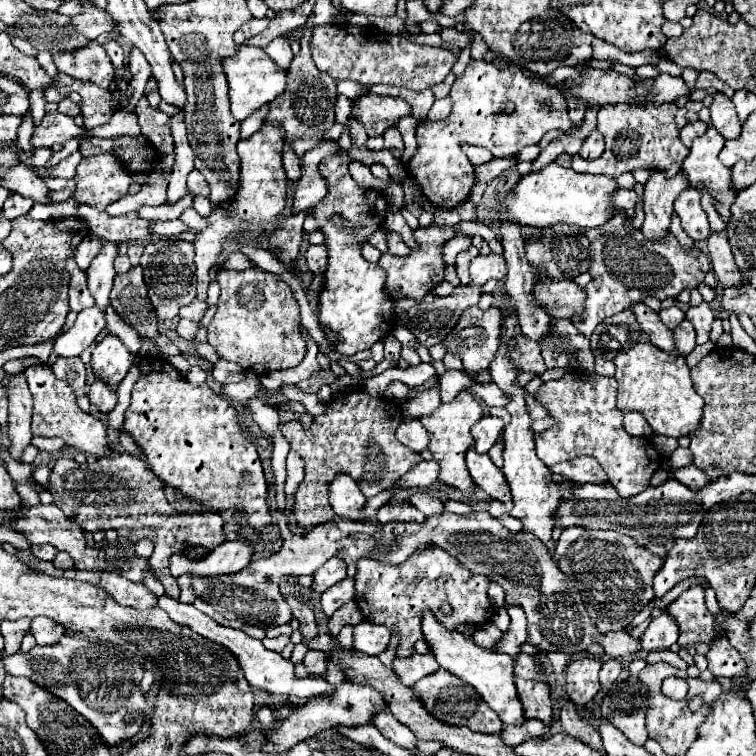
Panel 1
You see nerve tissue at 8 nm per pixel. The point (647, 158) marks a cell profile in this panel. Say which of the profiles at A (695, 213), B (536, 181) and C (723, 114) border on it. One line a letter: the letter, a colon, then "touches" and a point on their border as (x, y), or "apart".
A: apart
B: touches (605, 174)
C: apart

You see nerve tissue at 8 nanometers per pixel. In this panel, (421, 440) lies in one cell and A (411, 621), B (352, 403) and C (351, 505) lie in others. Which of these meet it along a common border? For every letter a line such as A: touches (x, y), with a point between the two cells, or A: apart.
A: apart
B: touches (400, 441)
C: apart

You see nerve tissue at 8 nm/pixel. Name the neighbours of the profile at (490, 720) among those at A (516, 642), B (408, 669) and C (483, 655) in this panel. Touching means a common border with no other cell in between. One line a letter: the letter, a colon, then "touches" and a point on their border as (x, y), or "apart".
A: apart
B: touches (424, 676)
C: touches (476, 691)

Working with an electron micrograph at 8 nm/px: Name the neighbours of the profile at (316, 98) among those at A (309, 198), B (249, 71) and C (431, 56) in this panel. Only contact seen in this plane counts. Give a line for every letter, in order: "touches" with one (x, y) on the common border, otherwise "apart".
A: touches (311, 148)
B: touches (284, 88)
C: touches (314, 60)

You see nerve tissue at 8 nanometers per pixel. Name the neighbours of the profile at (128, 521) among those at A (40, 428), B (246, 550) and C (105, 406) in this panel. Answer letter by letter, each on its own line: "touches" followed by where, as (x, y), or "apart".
A: touches (106, 454)
B: touches (217, 545)
C: apart

